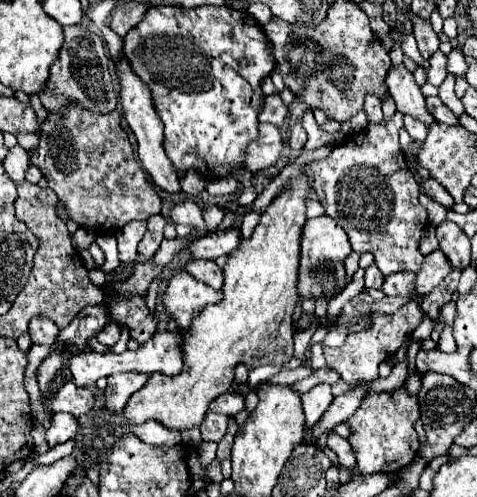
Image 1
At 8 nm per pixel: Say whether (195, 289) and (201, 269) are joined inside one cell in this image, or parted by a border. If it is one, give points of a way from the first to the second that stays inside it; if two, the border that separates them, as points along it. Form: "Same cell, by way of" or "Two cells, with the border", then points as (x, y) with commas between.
Two cells, with the border (184, 271), (189, 272), (197, 280), (201, 280), (201, 282), (208, 284), (212, 289), (218, 290), (220, 293)

